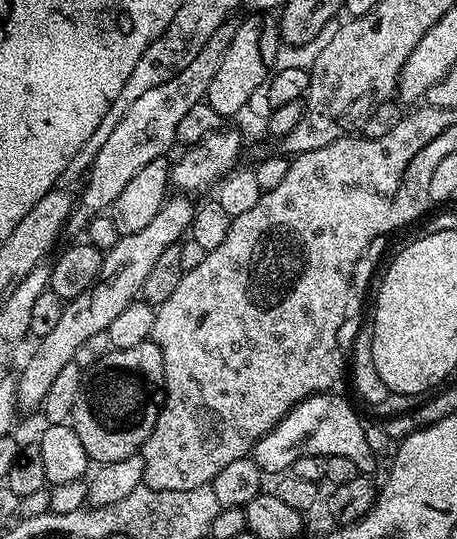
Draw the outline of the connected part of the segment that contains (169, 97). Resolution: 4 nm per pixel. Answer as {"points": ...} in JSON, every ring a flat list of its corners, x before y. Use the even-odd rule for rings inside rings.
{"points":[[226,18,219,22,219,27,211,33,211,38,199,50,190,64,184,68,178,68,177,73,167,82,159,86,154,86,152,90,147,90,147,94,141,95,136,102,131,102,131,110,119,118,119,126,111,130,107,137,107,142,103,142,103,147,99,149,99,154,95,154,93,167,87,173,84,181,85,189,79,192,79,203,74,207,73,215,70,216,68,227,70,229,88,225,94,216,112,209,115,198,147,166,147,162,155,162,166,155,165,151,169,147,174,147,179,121,191,106,202,103,206,99,211,78,215,78,215,70,219,70,219,62,223,62,223,54,227,46,231,46,231,38,235,38,235,30,238,21,233,18]]}

